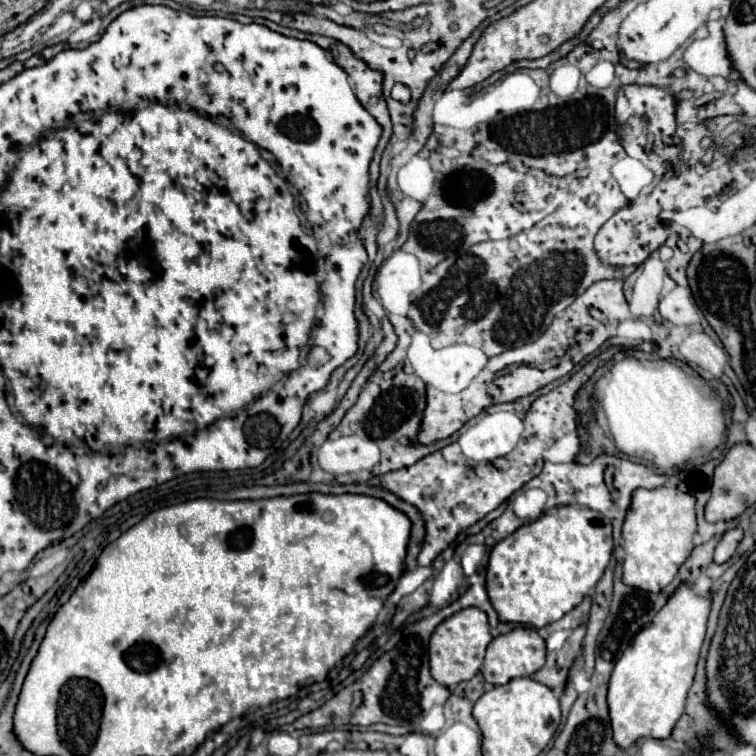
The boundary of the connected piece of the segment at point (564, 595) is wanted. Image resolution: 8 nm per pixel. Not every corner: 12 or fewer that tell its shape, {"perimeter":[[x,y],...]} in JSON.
{"perimeter":[[563,506],[501,540],[487,594],[543,628],[597,586],[603,514]]}

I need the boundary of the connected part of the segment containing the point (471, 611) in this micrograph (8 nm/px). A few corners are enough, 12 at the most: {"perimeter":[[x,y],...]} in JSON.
{"perimeter":[[465,608],[429,644],[431,676],[471,680],[493,640],[487,614]]}

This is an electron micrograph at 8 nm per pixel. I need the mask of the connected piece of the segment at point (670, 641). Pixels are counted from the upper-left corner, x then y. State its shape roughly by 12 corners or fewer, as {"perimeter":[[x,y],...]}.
{"perimeter":[[681,584],[607,690],[619,748],[671,736],[709,594]]}

